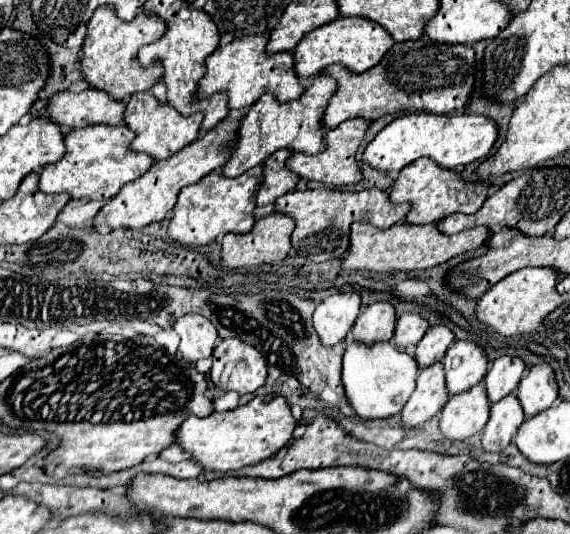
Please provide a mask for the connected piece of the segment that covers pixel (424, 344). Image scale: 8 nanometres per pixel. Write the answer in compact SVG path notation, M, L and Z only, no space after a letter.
M447 326L429 328L425 336L421 338L421 344L417 344L417 350L415 350L415 360L419 368L427 368L439 362L445 356L451 342L453 342L453 332Z

